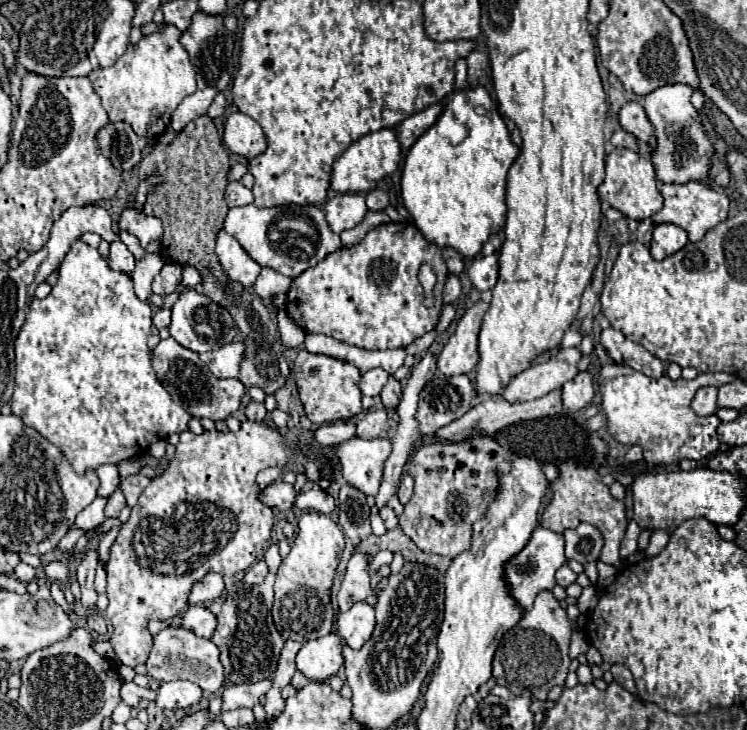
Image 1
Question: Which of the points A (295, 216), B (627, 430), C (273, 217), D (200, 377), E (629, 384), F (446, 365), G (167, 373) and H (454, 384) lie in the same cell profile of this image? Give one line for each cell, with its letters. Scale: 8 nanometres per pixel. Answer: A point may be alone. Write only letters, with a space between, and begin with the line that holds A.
A C
B E
D G
F
H

